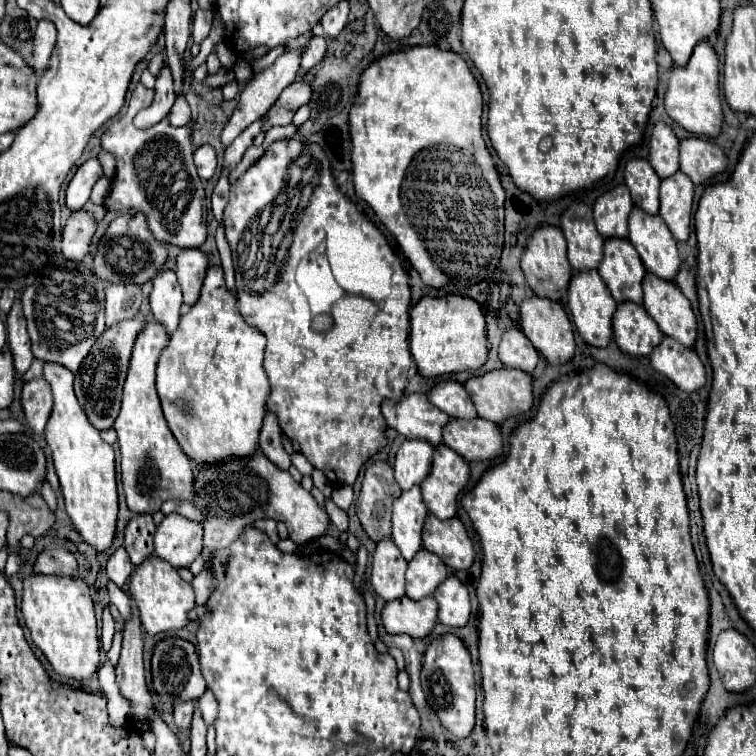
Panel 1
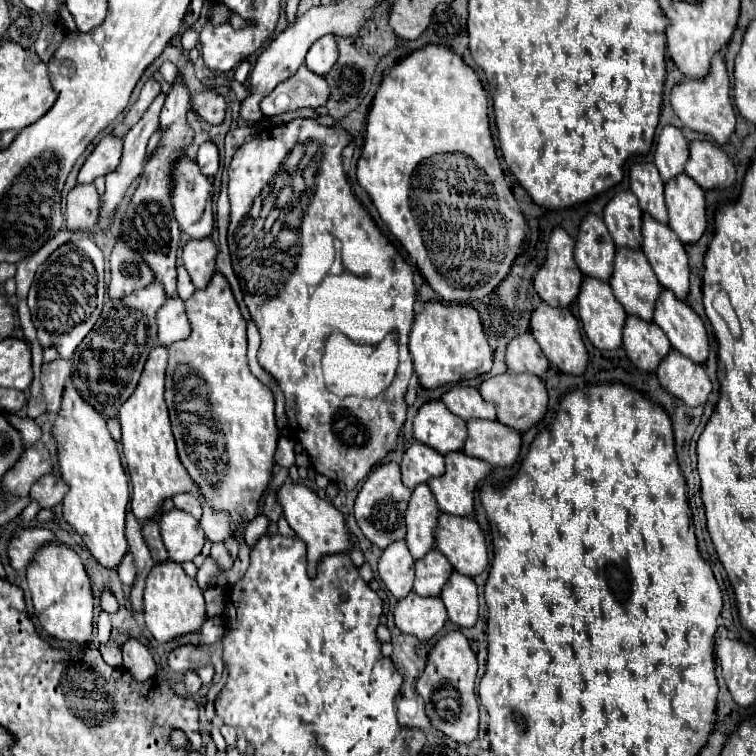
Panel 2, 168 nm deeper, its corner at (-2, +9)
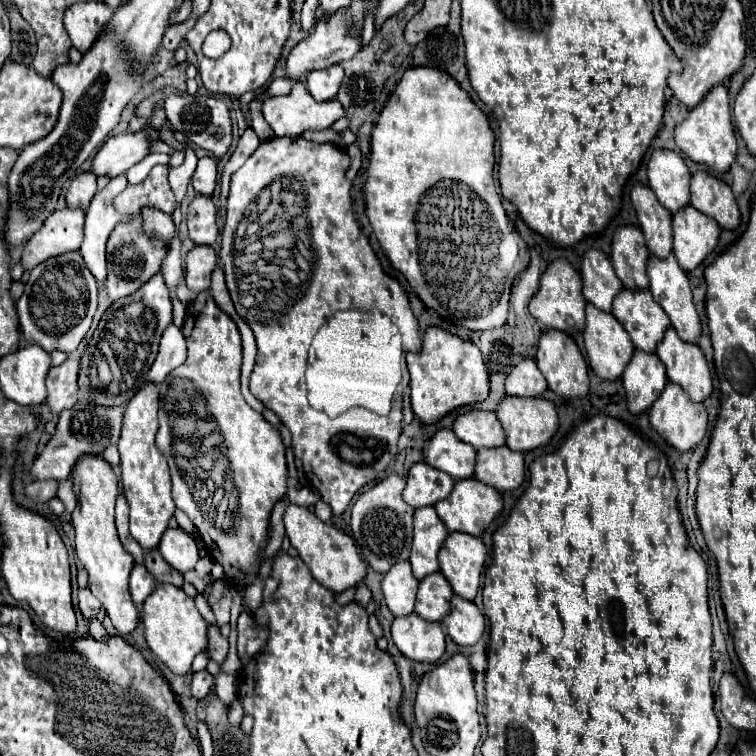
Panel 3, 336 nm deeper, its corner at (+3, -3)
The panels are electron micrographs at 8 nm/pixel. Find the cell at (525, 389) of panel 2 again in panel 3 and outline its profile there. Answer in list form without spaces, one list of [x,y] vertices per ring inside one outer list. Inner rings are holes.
[[[505,396],[495,410],[499,422],[503,424],[507,446],[517,452],[529,452],[539,446],[545,446],[557,430],[557,412],[549,400],[543,398],[521,398],[521,396]]]

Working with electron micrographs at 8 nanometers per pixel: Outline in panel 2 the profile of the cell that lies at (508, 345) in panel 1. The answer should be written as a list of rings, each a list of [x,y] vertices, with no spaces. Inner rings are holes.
[[[522,334],[510,340],[506,350],[506,366],[512,374],[528,372],[534,376],[542,376],[550,364],[532,334]]]

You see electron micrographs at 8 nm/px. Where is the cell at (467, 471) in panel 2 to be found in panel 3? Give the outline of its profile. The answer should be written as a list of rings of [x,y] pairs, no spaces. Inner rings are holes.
[[[477,478],[457,480],[453,486],[453,492],[445,500],[435,504],[435,510],[449,532],[459,530],[459,532],[467,532],[471,536],[479,536],[493,522],[493,518],[501,512],[501,508],[503,508],[501,494],[487,484],[481,484]]]

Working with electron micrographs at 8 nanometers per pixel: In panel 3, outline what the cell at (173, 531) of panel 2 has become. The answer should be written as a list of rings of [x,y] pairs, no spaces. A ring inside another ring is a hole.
[[[167,528],[161,542],[159,552],[167,564],[177,568],[177,572],[185,574],[195,568],[199,560],[199,550],[195,540],[181,528]]]

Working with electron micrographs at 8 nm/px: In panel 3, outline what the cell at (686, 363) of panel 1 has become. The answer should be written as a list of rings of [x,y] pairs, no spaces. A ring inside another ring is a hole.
[[[667,382],[667,386],[663,388],[657,402],[653,402],[649,416],[651,416],[651,426],[679,452],[693,450],[699,444],[699,440],[705,436],[705,430],[707,430],[705,404],[703,402],[693,404],[693,400],[689,400],[689,396],[685,396],[685,392],[681,392],[681,388],[677,388],[677,384],[673,384],[673,382]]]

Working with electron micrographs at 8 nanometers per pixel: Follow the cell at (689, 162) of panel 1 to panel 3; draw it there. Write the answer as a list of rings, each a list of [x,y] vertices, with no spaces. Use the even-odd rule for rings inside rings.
[[[707,172],[691,176],[691,204],[721,228],[733,230],[739,226],[739,208],[729,184]]]

